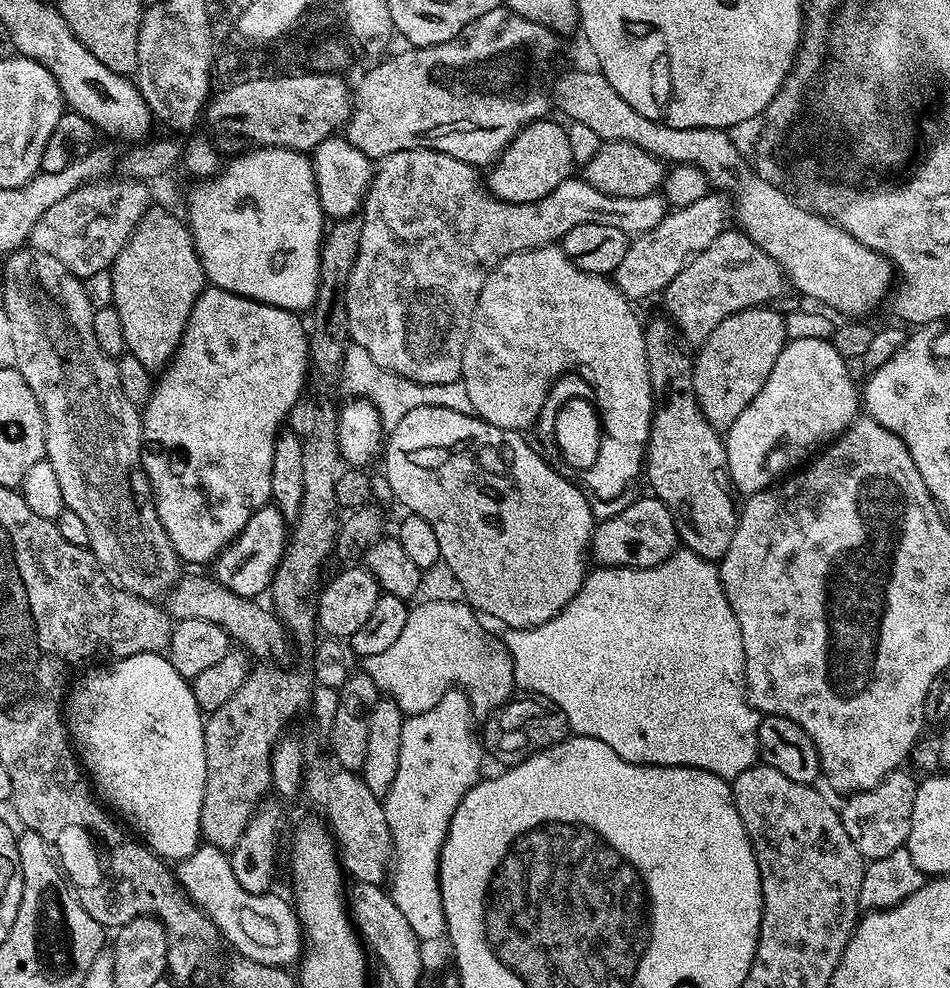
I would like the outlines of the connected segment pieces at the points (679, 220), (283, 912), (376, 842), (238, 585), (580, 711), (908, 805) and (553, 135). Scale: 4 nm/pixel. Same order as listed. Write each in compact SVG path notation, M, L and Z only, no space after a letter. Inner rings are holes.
M719 190L709 191L707 196L698 198L698 202L690 202L690 206L672 208L668 215L664 216L662 222L654 226L654 230L635 237L629 243L626 258L622 258L622 262L616 267L614 273L616 288L626 299L633 302L644 300L647 296L654 295L655 292L656 295L663 293L664 289L670 286L670 282L674 282L674 278L682 274L685 266L698 254L702 254L702 250L706 250L706 246L710 246L710 242L714 242L714 238L718 238L718 234L729 227L728 220L730 224L730 200Z
M201 843L194 854L175 865L174 873L185 894L214 922L223 943L228 943L235 955L275 968L288 968L299 961L306 941L295 907L272 892L250 894L250 890L242 890L225 849Z
M318 762L304 774L304 794L323 808L325 823L337 844L343 869L355 881L383 885L395 859L393 836L386 821L383 801L372 794L363 777L339 766Z
M263 504L246 522L243 530L225 546L214 561L214 579L238 596L260 598L272 587L272 579L278 570L285 547L290 539L290 524L275 504Z
M677 550L673 552L670 559L662 562L658 566L650 566L649 568L610 568L607 566L597 567L595 570L589 571L584 585L578 590L575 598L566 605L566 607L554 618L550 618L546 622L542 622L533 628L510 628L503 633L504 644L508 648L510 658L514 662L514 678L516 679L516 688L523 690L525 693L533 696L545 696L550 698L550 702L554 702L554 706L558 706L562 710L562 714L566 714L566 722L569 729L577 736L589 736L598 742L606 742L606 746L610 746L610 750L614 750L614 754L618 754L618 758L622 758L631 764L653 764L654 766L686 766L687 768L701 768L715 776L721 776L726 781L735 780L738 774L742 774L742 770L746 770L752 764L757 763L760 751L758 750L758 726L760 725L762 716L757 712L752 704L748 701L748 679L746 678L746 654L742 650L742 630L738 630L738 618L734 618L734 610L730 606L730 602L724 593L724 587L720 581L719 567L711 560L703 560L698 554L687 550Z
M897 770L889 774L885 780L878 782L865 792L854 792L839 809L842 826L846 826L846 834L850 834L850 842L858 846L860 855L865 861L884 858L899 848L907 845L910 838L910 818L914 818L914 798L918 787L917 777L912 777L905 770Z
M552 118L536 120L510 142L510 146L486 172L486 187L493 196L506 202L525 204L546 198L563 180L573 175L567 127L555 124Z

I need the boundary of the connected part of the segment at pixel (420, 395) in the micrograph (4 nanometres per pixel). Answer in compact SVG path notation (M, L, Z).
M349 343L344 355L338 384L349 392L349 397L368 400L372 403L376 407L377 414L380 415L381 425L388 430L398 426L398 422L402 422L402 418L406 418L410 410L418 410L419 407L424 406L441 405L443 408L458 410L458 414L467 416L474 413L474 406L470 403L470 394L466 391L463 380L459 379L445 384L415 384L378 366L378 362L374 362L374 358L370 358L370 354L362 350L362 346L353 343Z

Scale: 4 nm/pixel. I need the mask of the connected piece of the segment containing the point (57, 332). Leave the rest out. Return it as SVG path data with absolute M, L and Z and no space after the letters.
M28 246L7 257L3 261L2 271L6 274L6 298L2 302L2 308L8 315L8 336L12 339L12 352L16 355L14 367L19 379L30 386L32 396L38 398L40 403L40 412L44 421L42 443L50 466L54 466L54 474L58 474L58 484L62 486L64 506L74 510L74 514L81 516L86 530L90 530L88 548L92 557L100 563L104 573L111 578L112 583L124 592L130 593L131 596L138 596L142 600L151 602L159 601L159 596L160 599L167 597L168 593L176 587L176 581L182 575L182 561L158 518L156 501L152 499L152 485L149 484L148 476L144 473L140 462L140 452L144 449L144 421L141 409L122 388L122 378L118 374L116 360L107 356L102 350L98 338L94 338L94 309L84 289L84 280L75 276L70 270L66 270L66 266L62 266L62 262L58 262L58 258L50 258L50 254L35 251Z

